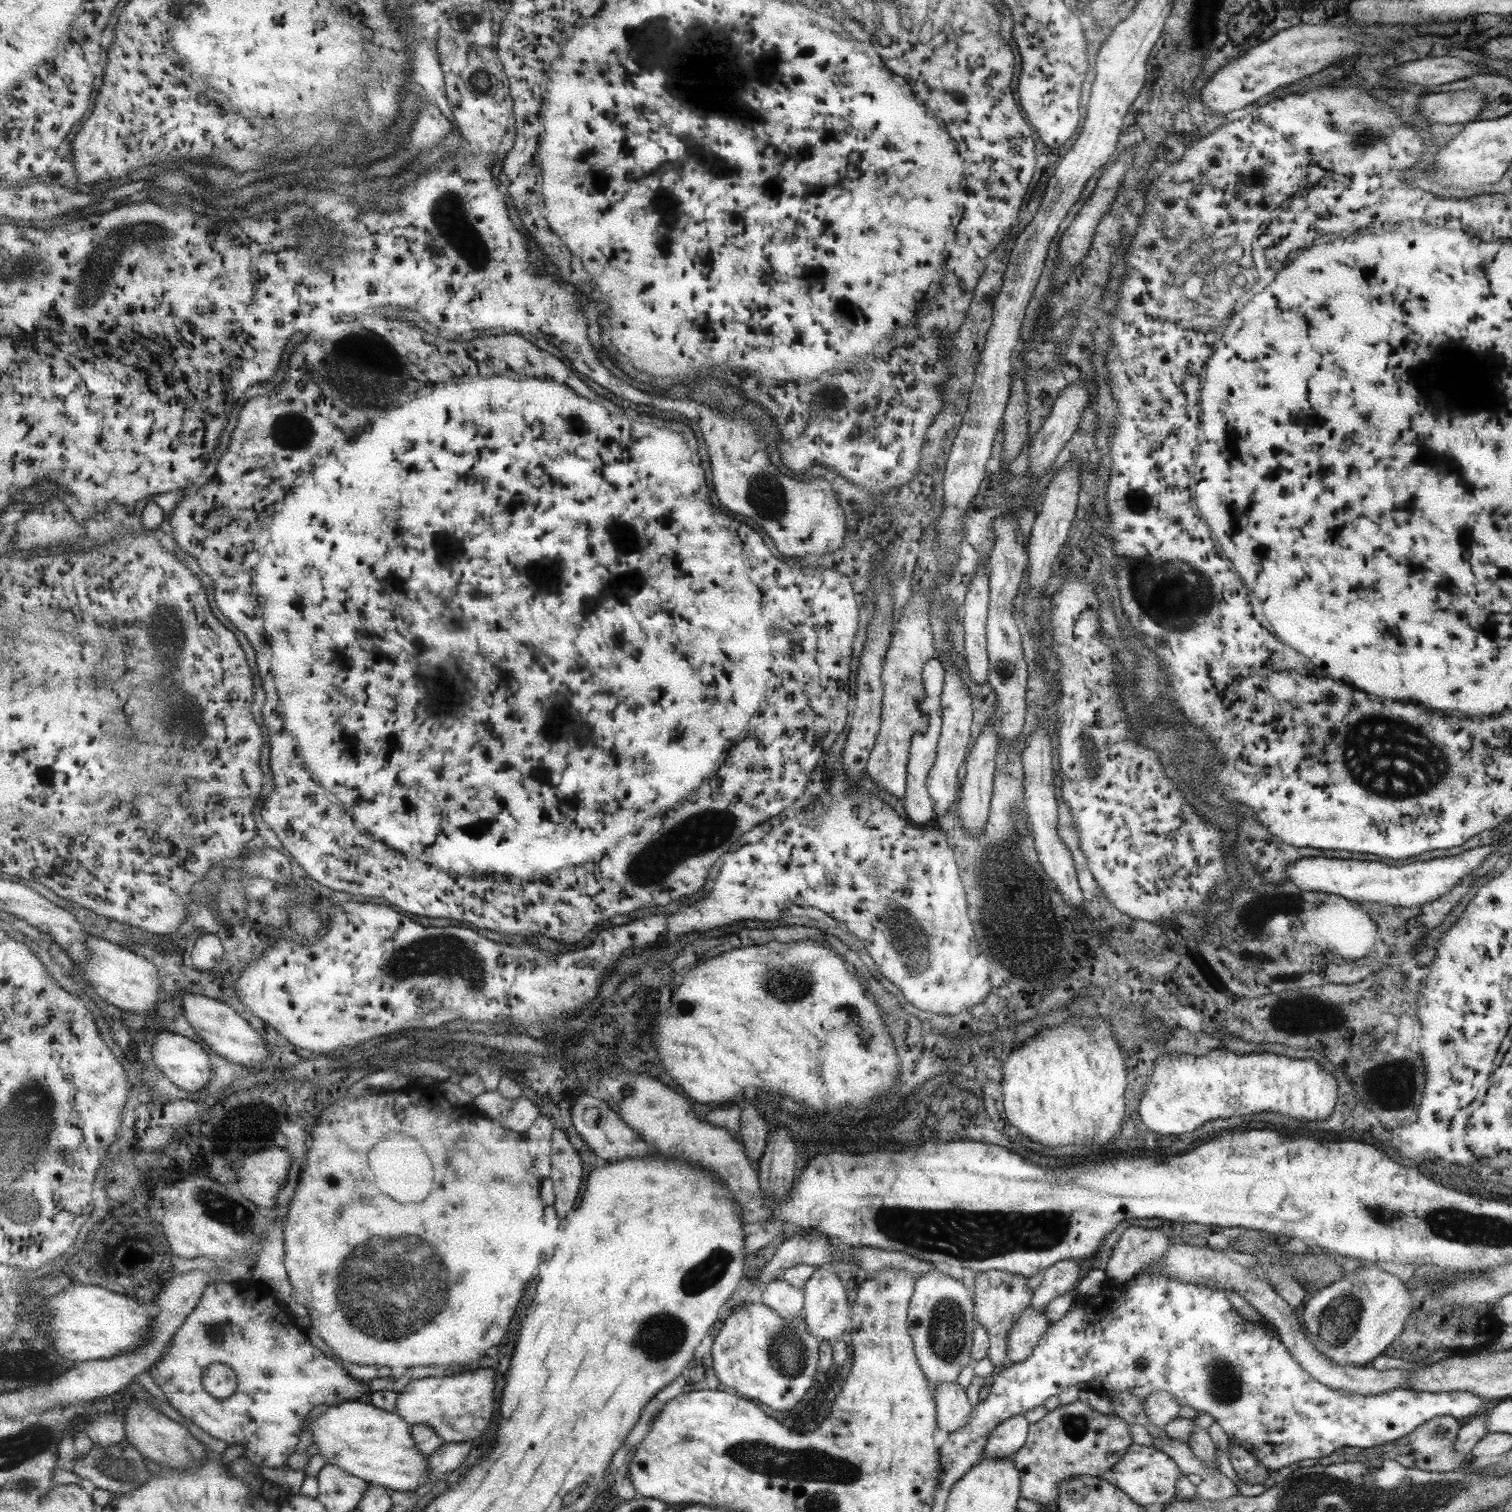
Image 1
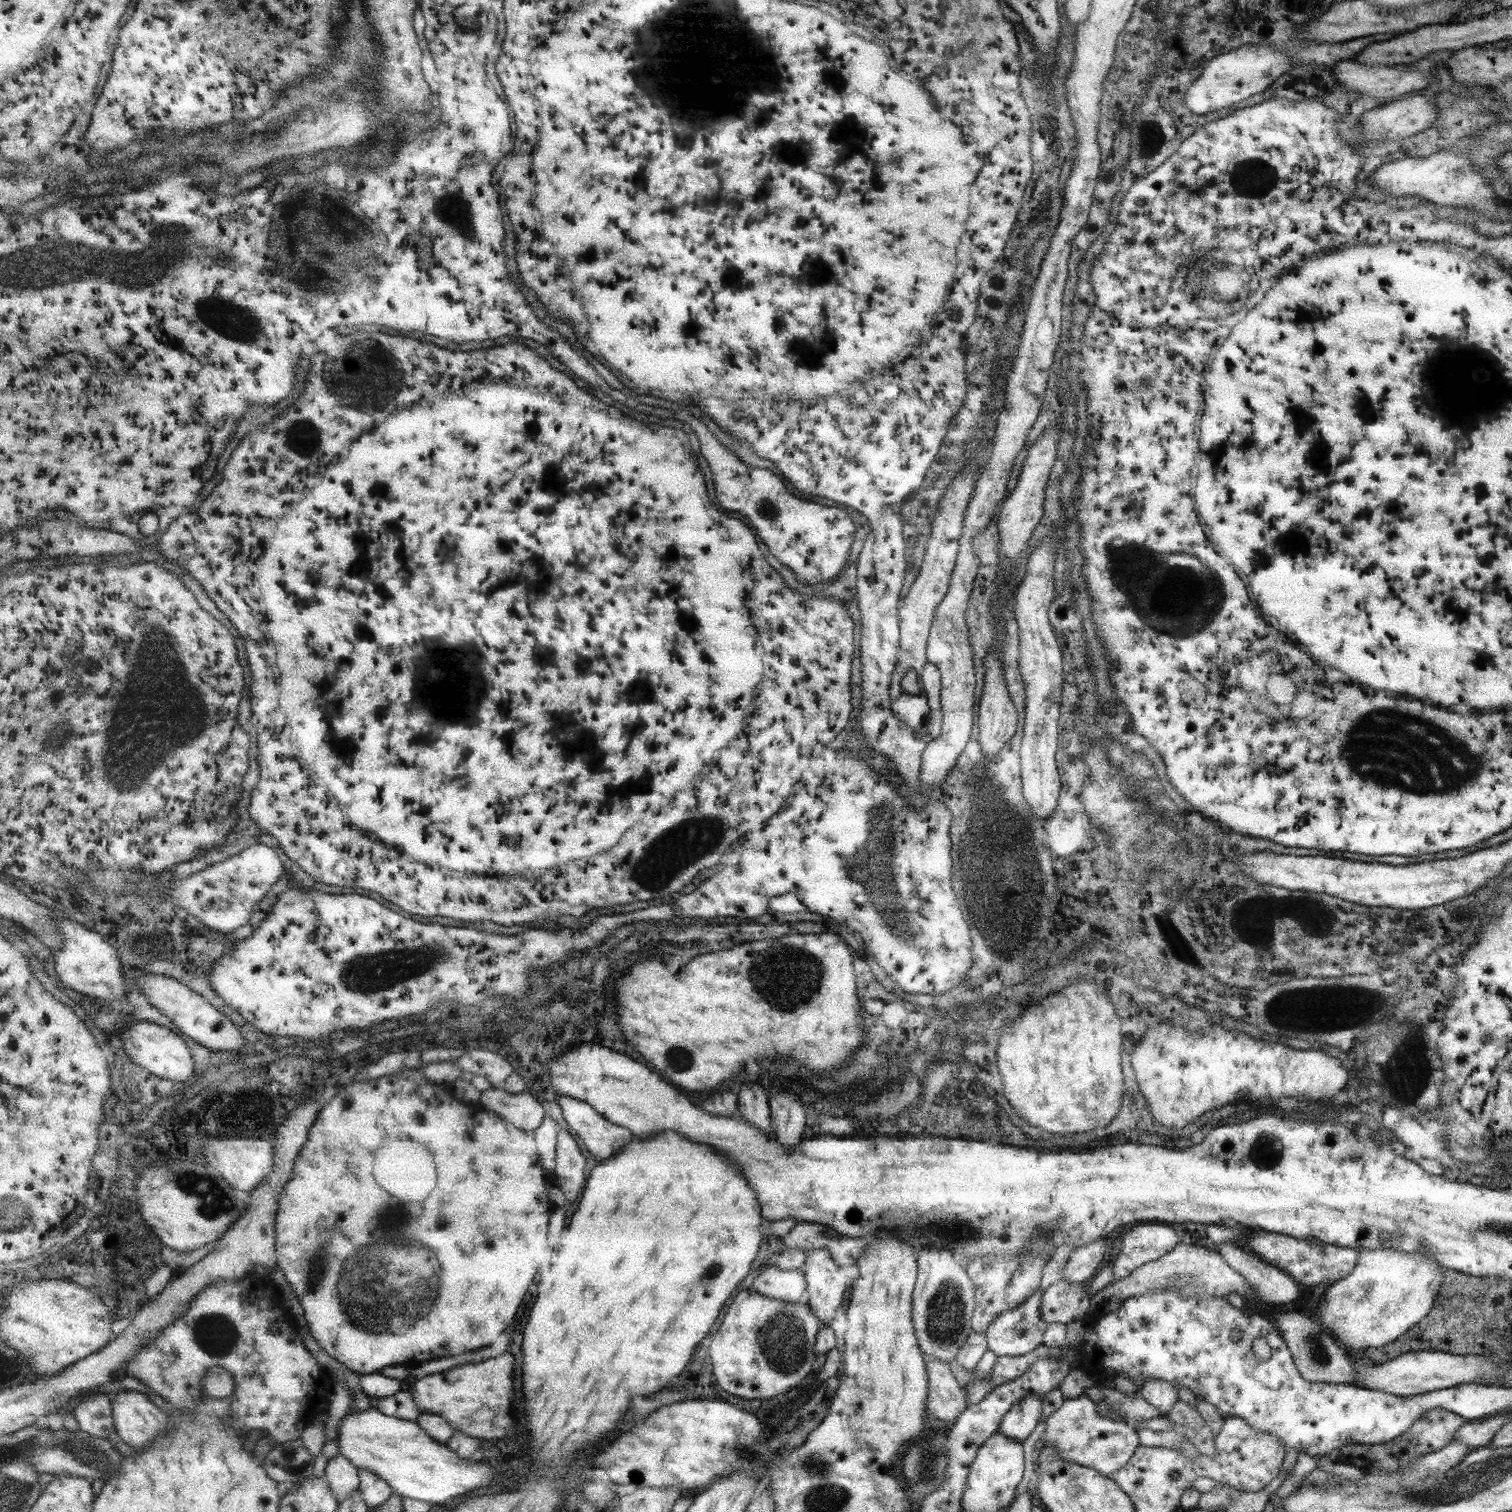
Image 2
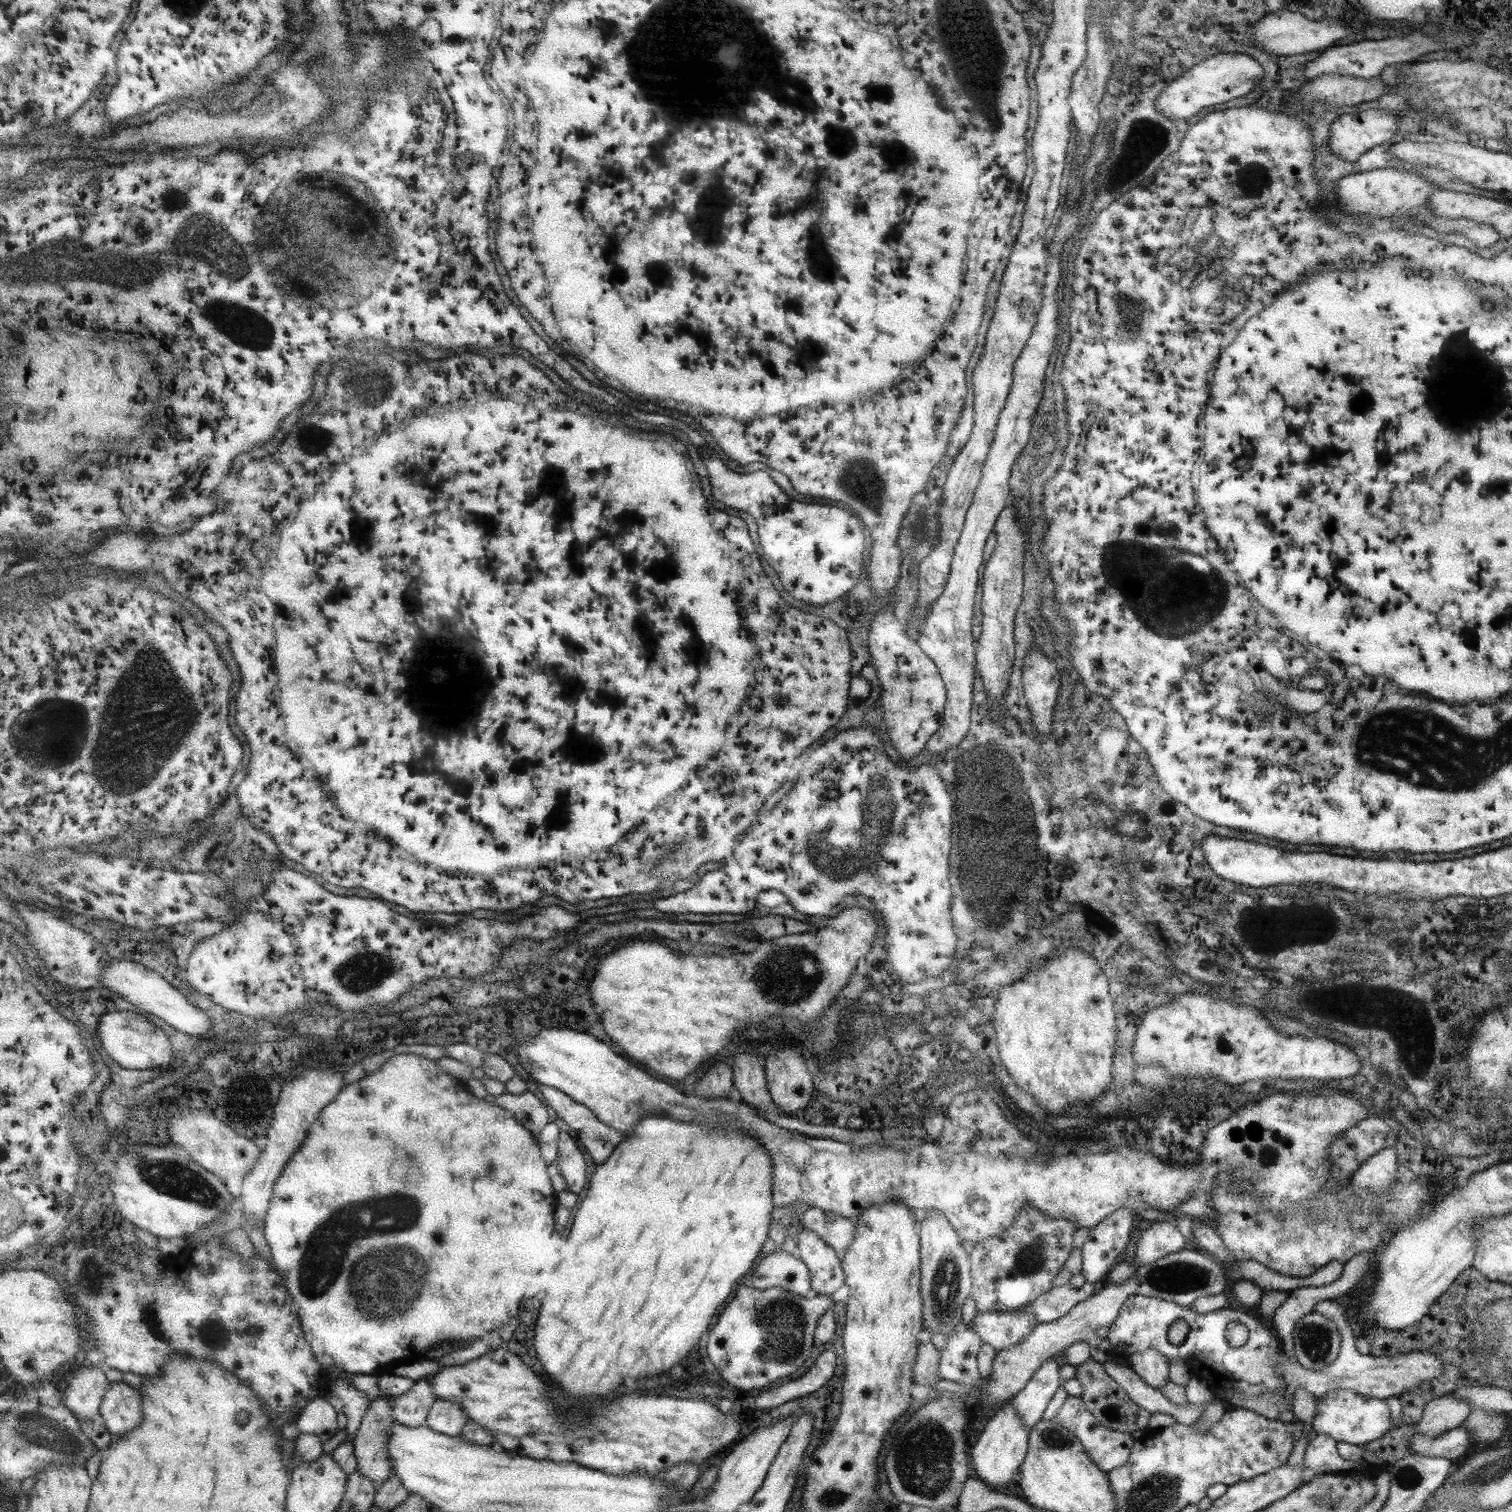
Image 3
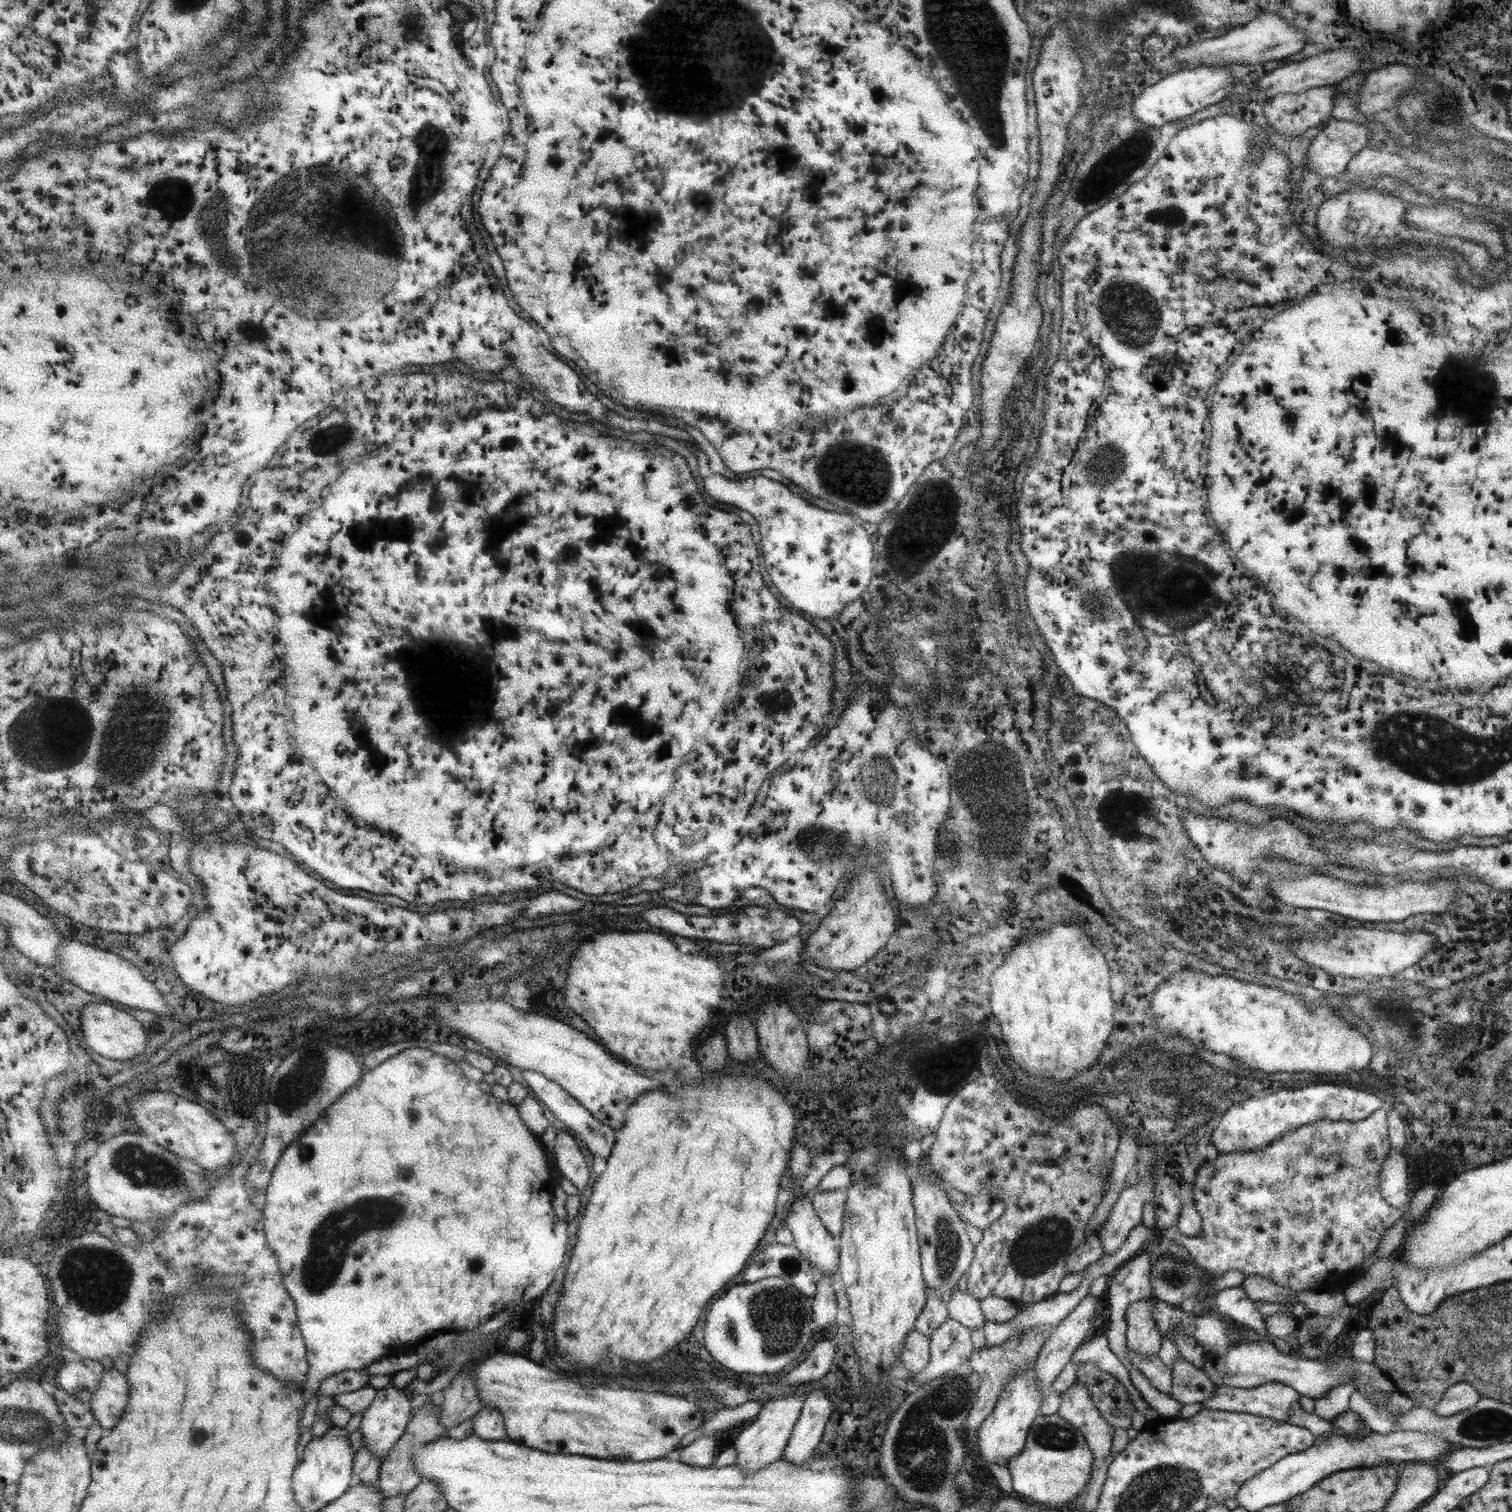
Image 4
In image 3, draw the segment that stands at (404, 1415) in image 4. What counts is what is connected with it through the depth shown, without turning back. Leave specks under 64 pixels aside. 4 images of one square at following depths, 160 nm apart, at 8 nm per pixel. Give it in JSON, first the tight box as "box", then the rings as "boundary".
{"box":[354,1395,398,1486],"boundary":[[[381,1395],[365,1413],[354,1440],[361,1474],[381,1486],[394,1472],[390,1457],[389,1431],[398,1422],[391,1397]]]}

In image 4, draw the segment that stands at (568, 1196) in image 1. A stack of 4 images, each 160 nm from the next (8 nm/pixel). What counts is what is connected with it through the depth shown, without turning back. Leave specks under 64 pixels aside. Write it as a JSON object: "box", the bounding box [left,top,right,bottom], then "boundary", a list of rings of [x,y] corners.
{"box":[554,1130,593,1189],"boundary":[[[569,1130],[557,1131],[554,1148],[554,1168],[558,1175],[569,1180],[577,1189],[589,1186],[593,1181],[592,1171],[579,1148],[579,1142]]]}

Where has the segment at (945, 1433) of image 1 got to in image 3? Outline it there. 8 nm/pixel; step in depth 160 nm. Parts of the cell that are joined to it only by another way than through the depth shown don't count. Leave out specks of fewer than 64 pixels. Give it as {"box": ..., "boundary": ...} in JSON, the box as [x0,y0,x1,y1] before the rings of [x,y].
{"box":[913,1338,942,1388],"boundary":[[[924,1338],[916,1353],[917,1358],[913,1368],[915,1384],[930,1388],[931,1385],[937,1384],[942,1379],[939,1372],[940,1352]]]}

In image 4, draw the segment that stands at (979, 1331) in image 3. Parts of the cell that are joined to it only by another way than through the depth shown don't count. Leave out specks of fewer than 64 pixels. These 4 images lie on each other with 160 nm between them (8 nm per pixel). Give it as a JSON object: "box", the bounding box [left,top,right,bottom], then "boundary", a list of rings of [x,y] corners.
{"box":[946,1286,985,1331],"boundary":[[[957,1286],[954,1288],[954,1293],[946,1302],[948,1318],[955,1320],[970,1331],[983,1328],[985,1319],[983,1319],[983,1313],[979,1311],[979,1302],[971,1294],[961,1292]]]}

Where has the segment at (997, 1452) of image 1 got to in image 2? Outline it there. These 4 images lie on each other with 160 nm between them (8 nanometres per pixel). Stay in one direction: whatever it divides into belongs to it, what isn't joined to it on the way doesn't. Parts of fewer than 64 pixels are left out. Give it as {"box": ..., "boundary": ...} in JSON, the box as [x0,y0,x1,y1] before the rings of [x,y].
{"box":[997,1394,1042,1442],"boundary":[[[1030,1394],[1022,1398],[1021,1401],[1014,1402],[1010,1410],[1003,1416],[997,1432],[1023,1442],[1028,1437],[1041,1416],[1042,1396]]]}

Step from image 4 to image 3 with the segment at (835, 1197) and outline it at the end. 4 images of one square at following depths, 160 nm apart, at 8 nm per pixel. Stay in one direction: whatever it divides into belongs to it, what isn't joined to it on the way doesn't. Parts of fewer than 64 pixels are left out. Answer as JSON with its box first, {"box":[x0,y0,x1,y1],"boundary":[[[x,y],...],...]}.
{"box":[801,1207,854,1258],"boundary":[[[813,1207],[804,1212],[801,1222],[801,1226],[815,1231],[823,1242],[835,1250],[839,1258],[844,1255],[854,1233],[854,1224],[850,1218]]]}

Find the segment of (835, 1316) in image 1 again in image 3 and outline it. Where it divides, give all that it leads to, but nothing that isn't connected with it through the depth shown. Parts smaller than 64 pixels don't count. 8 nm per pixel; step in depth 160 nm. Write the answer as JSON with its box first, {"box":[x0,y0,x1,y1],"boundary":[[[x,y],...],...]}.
{"box":[795,1225,846,1297],"boundary":[[[799,1225],[799,1232],[795,1236],[797,1257],[807,1267],[811,1290],[819,1297],[831,1296],[846,1280],[841,1274],[838,1256],[833,1254],[833,1249],[815,1231]]]}

